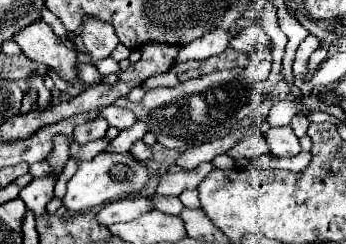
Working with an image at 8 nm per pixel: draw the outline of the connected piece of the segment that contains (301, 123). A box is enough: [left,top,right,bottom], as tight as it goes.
[289,115,309,137]

